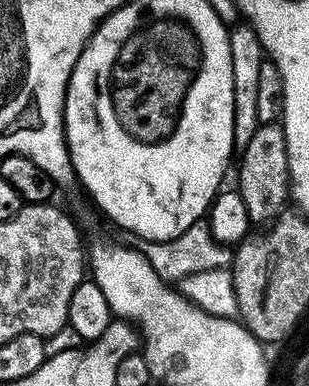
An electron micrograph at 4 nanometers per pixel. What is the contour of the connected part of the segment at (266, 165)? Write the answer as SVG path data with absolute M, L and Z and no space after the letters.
M278 124L262 125L256 136L252 136L252 144L248 144L248 148L241 151L240 162L241 158L242 167L238 170L236 190L242 194L244 203L247 204L248 216L251 217L253 225L262 228L281 218L291 201L290 157L285 129Z

